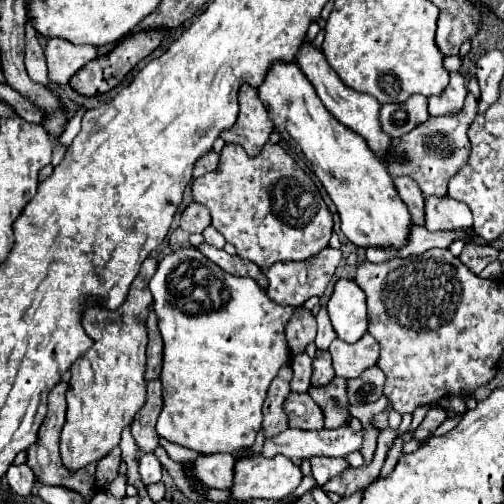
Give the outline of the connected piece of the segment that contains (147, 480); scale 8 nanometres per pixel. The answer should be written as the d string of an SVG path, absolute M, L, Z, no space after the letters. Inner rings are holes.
M146 454L140 458L140 474L146 486L162 480L162 464L154 454Z

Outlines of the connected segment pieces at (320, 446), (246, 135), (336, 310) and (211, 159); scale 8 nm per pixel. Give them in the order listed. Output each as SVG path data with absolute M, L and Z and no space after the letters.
M350 426L334 430L300 430L288 428L278 436L266 438L260 456L272 458L282 454L286 458L310 458L310 456L346 456L362 448L362 430L356 434Z
M242 84L240 94L238 94L238 102L240 102L240 114L236 124L222 132L222 140L226 144L238 144L246 150L248 156L258 156L262 146L268 142L274 124L264 108L264 104L258 98L258 90L252 88L250 84Z
M340 278L334 286L334 292L326 304L332 328L336 336L344 342L356 342L366 334L368 312L366 296L354 284L354 280Z
M208 152L206 156L202 156L202 160L198 160L198 164L194 166L194 178L206 174L206 172L212 172L218 168L218 154L216 152Z

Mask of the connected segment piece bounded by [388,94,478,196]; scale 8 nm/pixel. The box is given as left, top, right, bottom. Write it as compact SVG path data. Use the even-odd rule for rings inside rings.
M470 94L470 98L466 98L464 108L458 116L430 116L424 124L420 124L418 128L414 128L412 132L408 132L406 136L402 136L398 140L398 144L394 146L394 154L406 154L408 160L402 164L396 162L388 162L388 172L392 178L396 176L410 176L422 190L424 196L446 196L446 184L450 180L450 176L454 176L454 172L458 172L458 168L462 164L466 164L466 156L468 156L468 128L472 124L472 120L476 118L476 96Z

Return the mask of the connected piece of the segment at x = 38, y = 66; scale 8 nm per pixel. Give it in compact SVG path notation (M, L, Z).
M28 22L26 24L26 58L24 58L24 64L26 64L26 72L28 76L38 82L38 84L44 84L48 86L48 70L46 70L46 58L44 58L44 50L42 46L38 44L38 38L36 38L36 30L32 28L32 24Z

